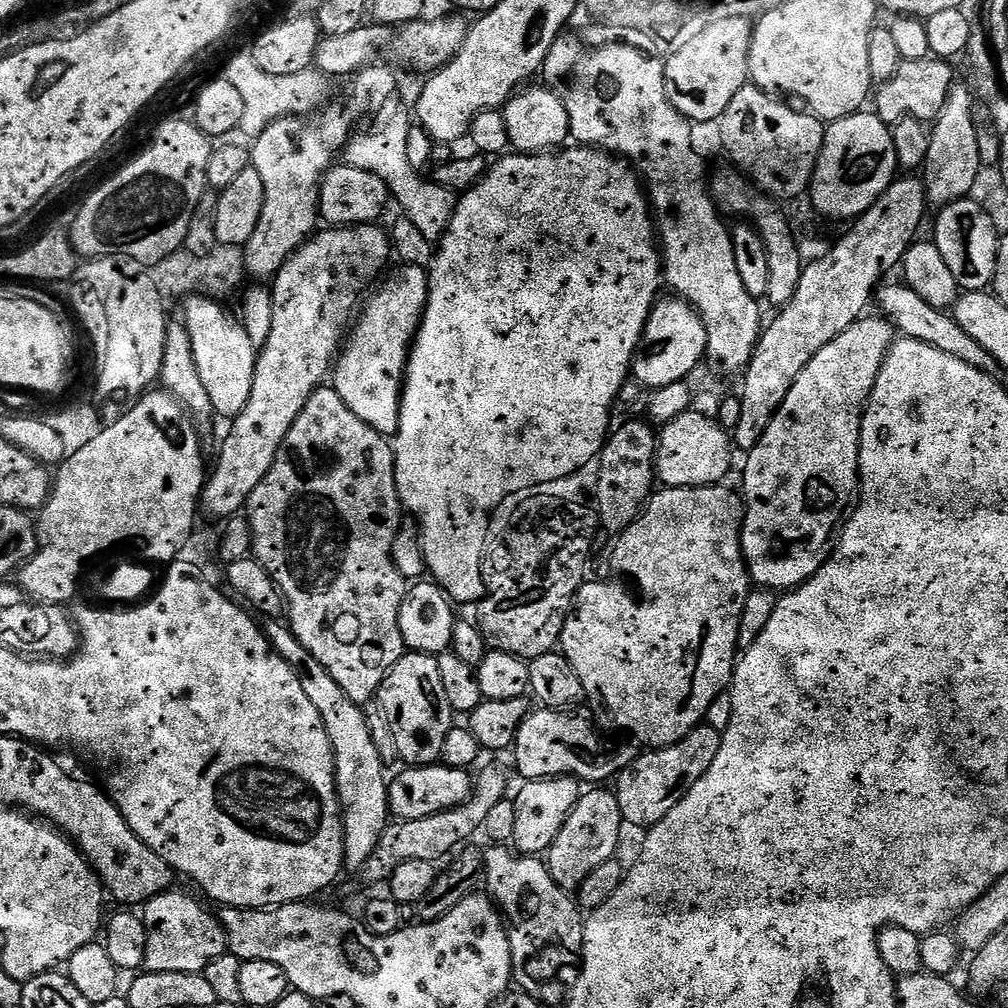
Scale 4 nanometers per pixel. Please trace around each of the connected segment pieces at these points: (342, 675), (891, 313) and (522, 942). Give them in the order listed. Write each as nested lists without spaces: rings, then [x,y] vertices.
[[[334,387],[317,388],[315,394],[306,402],[302,414],[298,414],[298,418],[290,426],[274,458],[274,466],[270,466],[266,478],[262,478],[254,494],[250,494],[246,505],[246,519],[252,531],[252,556],[268,571],[270,578],[278,586],[281,596],[284,597],[286,620],[298,642],[306,646],[306,650],[310,650],[310,654],[314,654],[318,662],[322,662],[330,678],[334,678],[334,682],[342,686],[344,693],[355,704],[363,706],[375,701],[382,682],[388,677],[388,672],[406,654],[402,630],[398,626],[398,614],[410,587],[409,581],[405,580],[404,575],[394,566],[392,557],[394,538],[396,531],[400,529],[402,519],[402,505],[396,489],[396,453],[389,437],[372,429],[362,418],[358,418],[350,406],[339,397]]]
[[[903,282],[888,283],[879,285],[874,300],[877,305],[880,303],[879,311],[883,319],[894,325],[895,331],[901,337],[917,340],[926,346],[934,346],[942,350],[942,354],[951,354],[953,358],[966,362],[966,366],[974,366],[974,370],[982,370],[987,376],[996,376],[1001,371],[994,354],[990,354],[990,350],[986,350],[986,346],[981,346],[974,338],[970,338],[970,334],[966,334],[966,330],[958,326],[958,322],[951,314],[930,306],[930,302],[918,298],[918,294],[914,294],[914,290]]]
[[[492,846],[489,852],[483,853],[483,879],[488,879],[487,895],[491,897],[497,908],[500,909],[508,923],[508,937],[510,938],[510,954],[512,955],[512,978],[517,989],[530,998],[534,998],[541,1006],[548,1004],[563,1005],[566,1000],[566,987],[559,980],[560,971],[571,964],[579,965],[584,950],[584,922],[585,913],[579,903],[572,900],[565,889],[554,882],[547,863],[543,859],[527,854],[521,854],[508,846]]]

